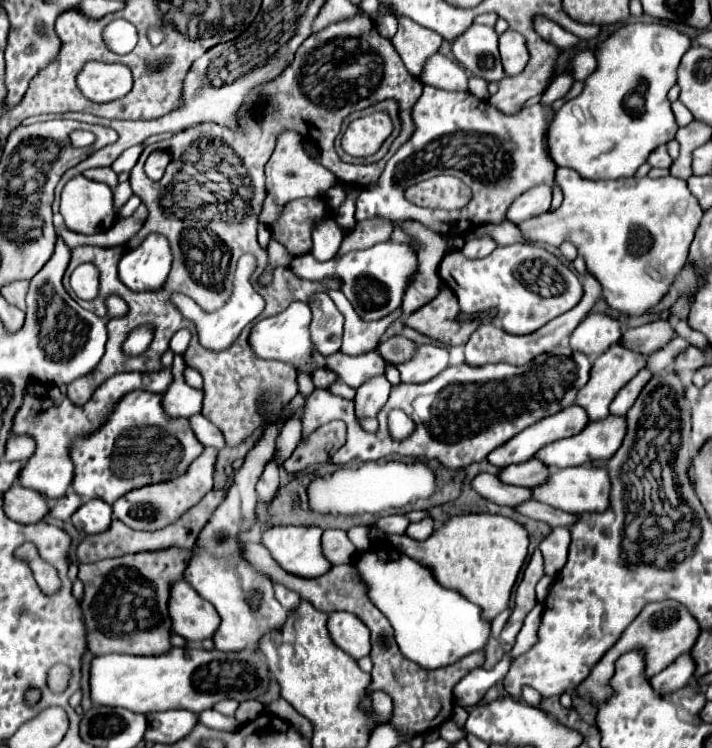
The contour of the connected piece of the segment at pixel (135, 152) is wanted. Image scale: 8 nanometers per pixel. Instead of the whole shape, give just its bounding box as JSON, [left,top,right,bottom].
[113,146,143,174]

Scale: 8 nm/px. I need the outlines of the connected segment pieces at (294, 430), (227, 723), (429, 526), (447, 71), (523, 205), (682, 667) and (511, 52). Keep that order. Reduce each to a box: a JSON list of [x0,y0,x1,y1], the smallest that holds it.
[[274,403,305,464],[199,710,241,730],[407,518,435,540],[421,54,469,92],[507,186,551,224],[649,654,695,696],[499,30,529,76]]

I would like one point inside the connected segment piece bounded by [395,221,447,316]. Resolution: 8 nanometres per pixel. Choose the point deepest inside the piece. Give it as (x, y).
(429, 247)

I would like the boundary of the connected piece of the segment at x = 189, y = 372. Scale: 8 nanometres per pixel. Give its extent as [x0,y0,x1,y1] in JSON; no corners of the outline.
[183,368,203,388]

